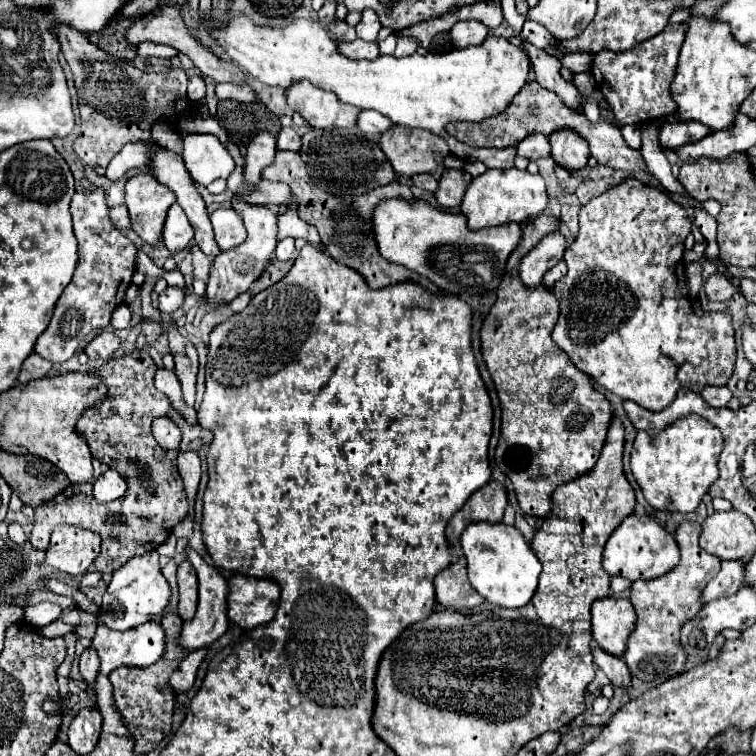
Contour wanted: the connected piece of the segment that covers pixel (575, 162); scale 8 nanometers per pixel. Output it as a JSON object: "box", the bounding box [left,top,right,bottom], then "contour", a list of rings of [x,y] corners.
{"box":[549,129,589,171],"contour":[[[569,129],[565,131],[557,131],[553,133],[553,137],[549,137],[551,141],[551,157],[555,159],[557,165],[569,169],[569,171],[581,171],[585,169],[587,161],[589,161],[589,145],[585,145],[585,141],[581,141],[581,137],[577,137],[577,133],[569,133]]]}

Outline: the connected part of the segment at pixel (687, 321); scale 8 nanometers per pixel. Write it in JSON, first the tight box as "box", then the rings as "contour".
{"box":[553,179,735,411],"contour":[[[627,179],[581,207],[579,235],[563,257],[569,271],[553,285],[553,295],[561,305],[559,321],[553,329],[555,345],[597,385],[649,411],[663,411],[673,403],[679,389],[699,393],[707,385],[727,385],[735,365],[731,315],[705,313],[697,317],[693,309],[689,309],[683,265],[683,243],[689,233],[691,221],[681,205],[673,203],[655,187]]]}

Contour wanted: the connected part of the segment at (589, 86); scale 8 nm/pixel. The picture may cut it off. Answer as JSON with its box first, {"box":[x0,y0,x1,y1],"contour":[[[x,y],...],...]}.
{"box":[573,72,595,94],"contour":[[[590,72],[575,73],[573,84],[582,94],[590,93],[595,89],[595,81]]]}

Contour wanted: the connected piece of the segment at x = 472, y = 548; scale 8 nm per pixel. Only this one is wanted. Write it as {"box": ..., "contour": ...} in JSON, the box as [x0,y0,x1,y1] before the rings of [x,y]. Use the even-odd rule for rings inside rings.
{"box":[461,521,541,609],"contour":[[[489,521],[471,523],[461,535],[461,547],[467,559],[469,581],[489,603],[519,609],[531,601],[541,575],[541,563],[517,527]]]}

